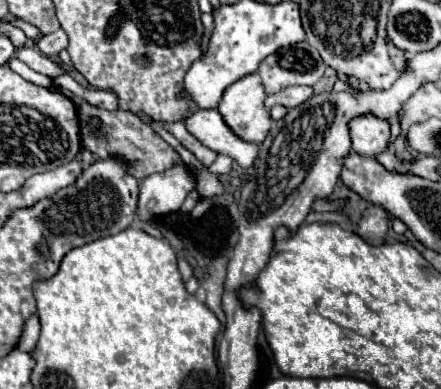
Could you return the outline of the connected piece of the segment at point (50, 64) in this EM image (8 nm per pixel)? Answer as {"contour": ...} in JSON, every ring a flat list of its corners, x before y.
{"contour":[[24,46,24,48,16,50,16,58,22,60,28,68,32,68,32,70,36,70,36,72,40,72,40,74,46,74,46,76,64,74,64,72,60,70,60,66,58,66,54,60,50,60,48,56,40,54,40,52,34,50,34,48]]}

